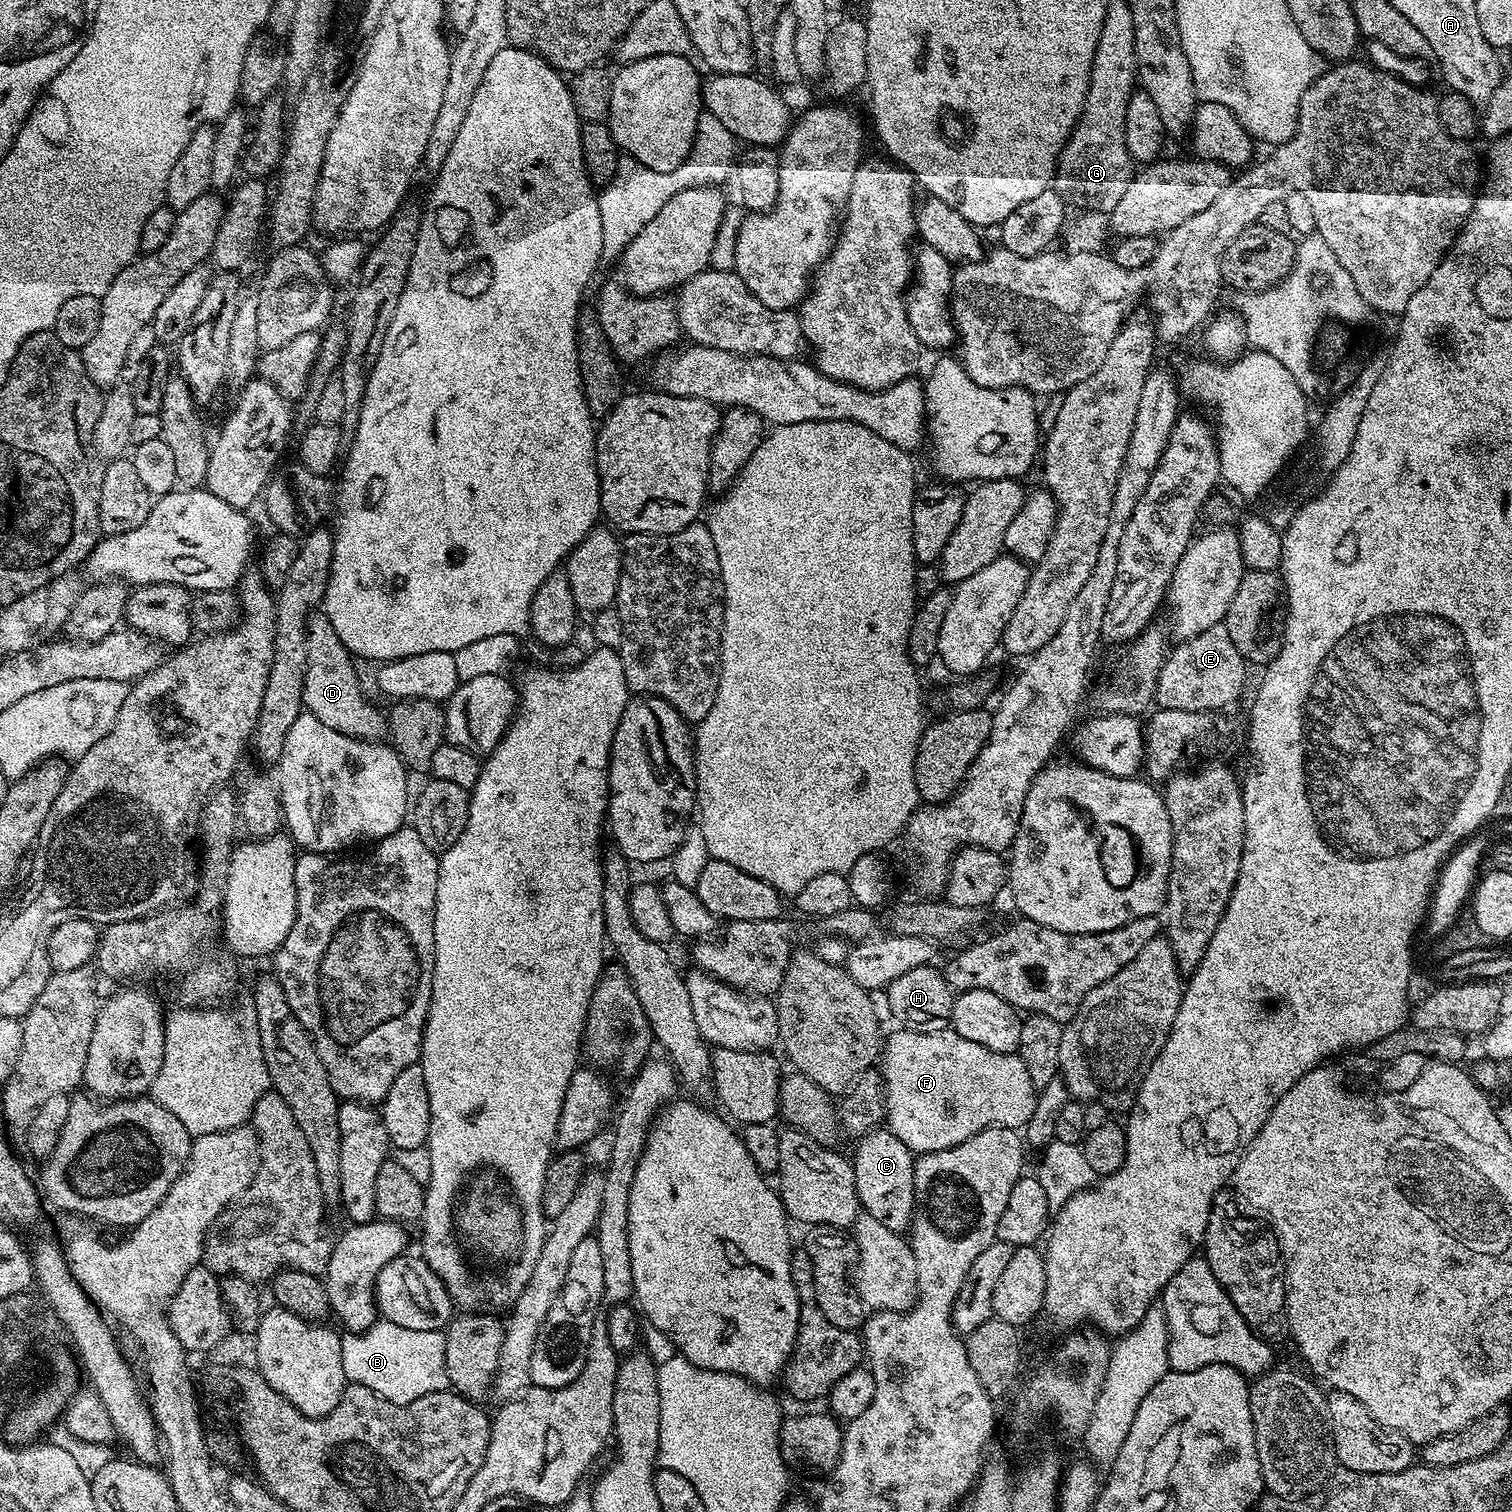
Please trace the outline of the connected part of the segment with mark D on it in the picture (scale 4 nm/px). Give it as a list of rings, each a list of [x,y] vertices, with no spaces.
[[[313,611],[306,623],[306,682],[302,686],[306,711],[314,714],[318,722],[330,726],[330,730],[338,730],[355,740],[383,741],[389,735],[388,717],[383,711],[380,713],[360,689],[357,661],[342,638],[338,638],[338,630],[334,630],[327,611]]]

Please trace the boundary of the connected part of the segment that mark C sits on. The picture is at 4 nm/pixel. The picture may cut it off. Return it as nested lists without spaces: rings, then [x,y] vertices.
[[[881,1126],[867,1136],[859,1137],[856,1157],[850,1163],[854,1170],[856,1193],[860,1198],[861,1209],[869,1212],[882,1226],[890,1226],[890,1230],[903,1233],[911,1225],[912,1213],[916,1211],[916,1195],[914,1194],[914,1166],[916,1161],[910,1151],[893,1132]]]

